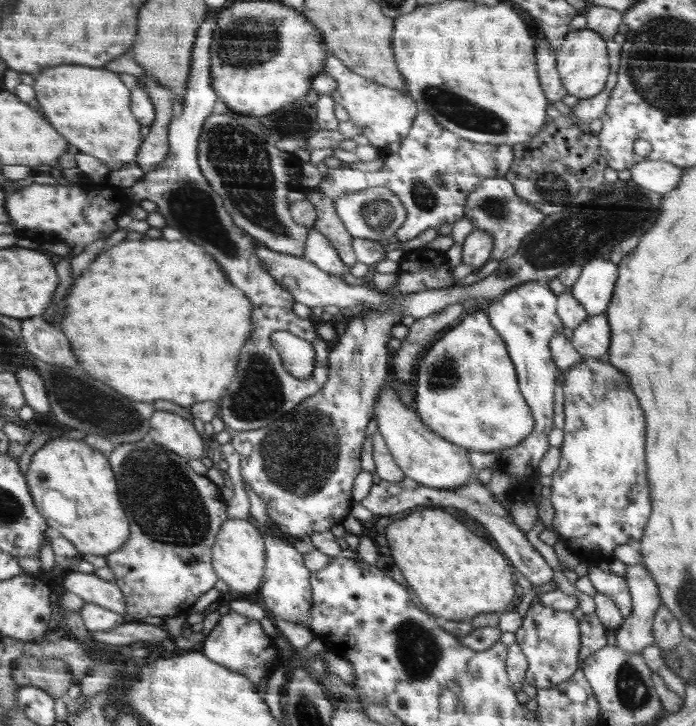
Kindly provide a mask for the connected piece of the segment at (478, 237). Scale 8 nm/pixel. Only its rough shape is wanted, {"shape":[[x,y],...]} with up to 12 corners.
{"shape":[[473,230],[462,244],[461,263],[478,271],[492,255],[494,235]]}

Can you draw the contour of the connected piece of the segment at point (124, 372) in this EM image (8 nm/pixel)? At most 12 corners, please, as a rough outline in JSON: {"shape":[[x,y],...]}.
{"shape":[[190,240],[98,258],[64,322],[132,401],[220,399],[252,302]]}

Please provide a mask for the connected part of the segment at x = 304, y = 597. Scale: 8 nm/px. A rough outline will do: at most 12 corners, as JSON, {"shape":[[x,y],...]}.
{"shape":[[265,535],[266,611],[306,626],[312,576],[286,540]]}

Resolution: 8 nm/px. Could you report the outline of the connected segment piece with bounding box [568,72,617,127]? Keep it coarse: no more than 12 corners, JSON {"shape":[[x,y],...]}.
{"shape":[[610,72],[606,88],[571,108],[571,126],[602,120],[616,82]]}

